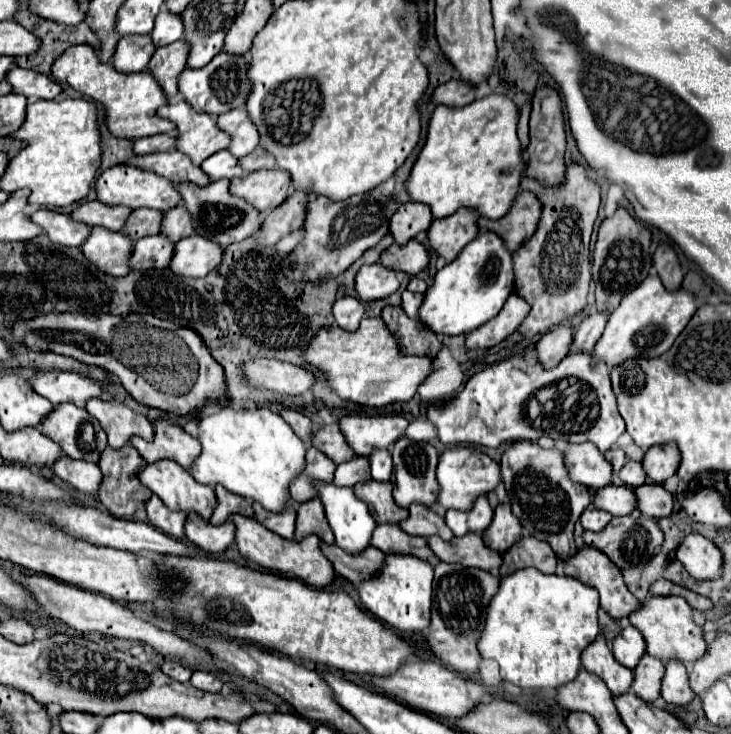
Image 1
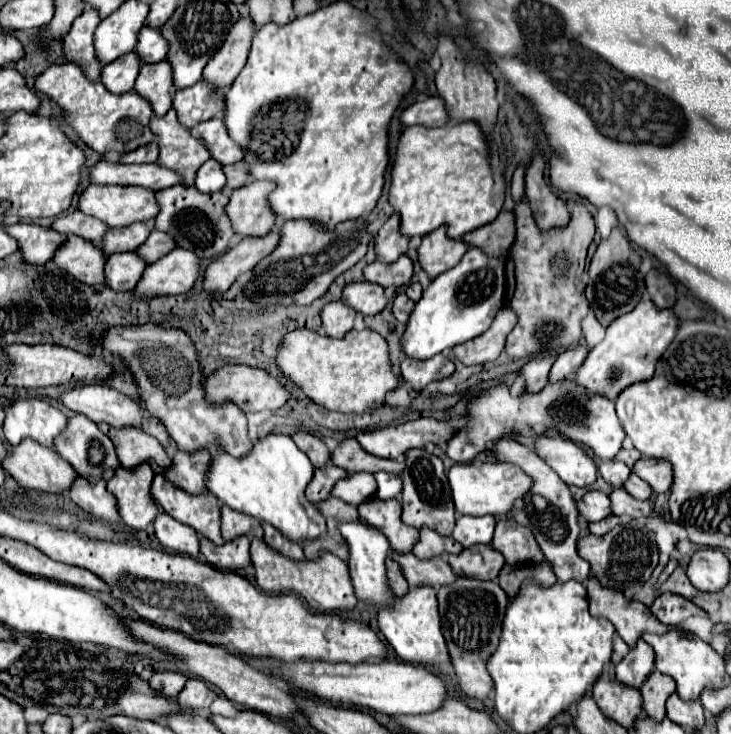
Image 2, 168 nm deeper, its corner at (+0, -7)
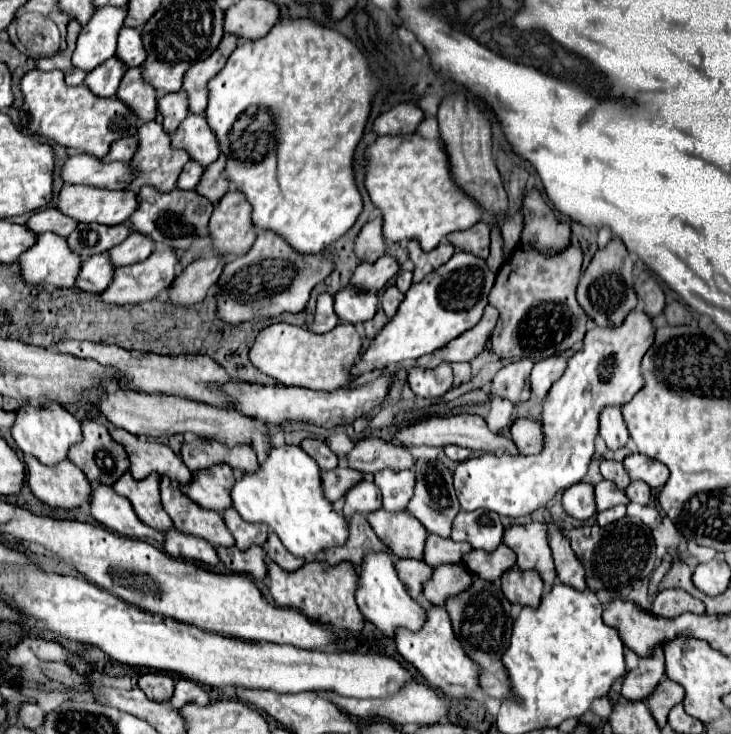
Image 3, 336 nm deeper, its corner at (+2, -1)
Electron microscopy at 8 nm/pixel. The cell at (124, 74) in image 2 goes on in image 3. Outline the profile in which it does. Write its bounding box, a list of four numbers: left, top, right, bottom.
[83,58,125,98]

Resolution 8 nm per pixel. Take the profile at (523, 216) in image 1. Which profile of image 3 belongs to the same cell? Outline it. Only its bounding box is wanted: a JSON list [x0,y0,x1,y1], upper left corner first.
[447,220,489,258]

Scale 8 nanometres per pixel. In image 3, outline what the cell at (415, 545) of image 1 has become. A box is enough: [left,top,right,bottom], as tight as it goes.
[425,564,473,606]

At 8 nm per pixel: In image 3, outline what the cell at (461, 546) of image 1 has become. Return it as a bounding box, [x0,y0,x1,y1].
[465,544,517,582]

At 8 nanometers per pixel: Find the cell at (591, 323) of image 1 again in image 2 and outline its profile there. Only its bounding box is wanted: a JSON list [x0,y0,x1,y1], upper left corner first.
[549,344,589,382]

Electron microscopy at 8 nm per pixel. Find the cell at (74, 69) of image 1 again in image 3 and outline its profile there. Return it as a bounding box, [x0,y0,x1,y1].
[19,70,137,158]

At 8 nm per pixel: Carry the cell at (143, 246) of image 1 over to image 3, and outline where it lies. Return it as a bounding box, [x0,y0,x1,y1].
[75,254,113,294]

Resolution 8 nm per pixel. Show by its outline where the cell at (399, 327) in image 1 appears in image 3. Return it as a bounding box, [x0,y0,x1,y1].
[409,364,453,398]

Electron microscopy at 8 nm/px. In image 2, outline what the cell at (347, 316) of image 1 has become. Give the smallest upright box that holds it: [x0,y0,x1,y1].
[321,302,355,338]

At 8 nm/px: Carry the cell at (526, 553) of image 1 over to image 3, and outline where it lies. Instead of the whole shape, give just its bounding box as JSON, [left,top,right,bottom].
[501,568,543,608]

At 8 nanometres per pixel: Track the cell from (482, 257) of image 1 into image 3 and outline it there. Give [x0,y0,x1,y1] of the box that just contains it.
[349,252,495,378]

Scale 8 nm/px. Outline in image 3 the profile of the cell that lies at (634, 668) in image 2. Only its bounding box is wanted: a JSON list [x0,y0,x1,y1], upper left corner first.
[621,650,665,702]

